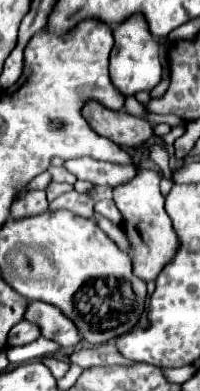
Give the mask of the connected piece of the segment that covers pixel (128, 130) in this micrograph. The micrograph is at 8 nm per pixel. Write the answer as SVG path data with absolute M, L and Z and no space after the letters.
M89 99L83 105L81 113L95 133L113 139L121 147L143 145L149 137L153 137L151 125L145 119L129 115L125 109L111 111L103 107L99 101Z

